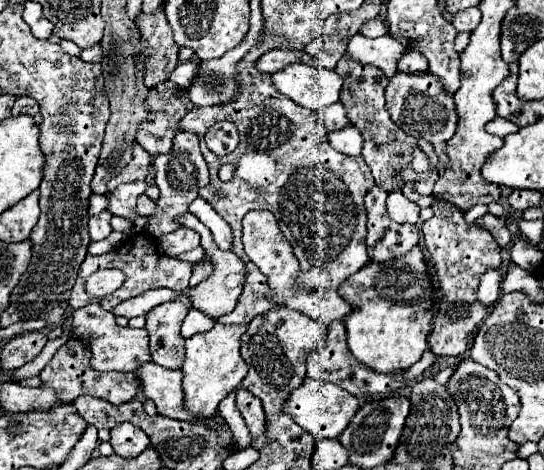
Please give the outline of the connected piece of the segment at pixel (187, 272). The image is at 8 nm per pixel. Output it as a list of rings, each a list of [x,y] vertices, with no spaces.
[[[136,232],[136,234],[128,236],[124,240],[124,244],[114,252],[108,252],[108,254],[102,254],[102,256],[92,256],[92,254],[86,256],[86,260],[82,262],[80,272],[78,272],[78,280],[76,280],[76,284],[72,288],[72,294],[70,294],[70,306],[72,308],[82,308],[82,306],[94,302],[94,298],[90,298],[88,292],[86,292],[86,278],[90,274],[94,274],[98,268],[118,268],[126,274],[126,282],[114,294],[106,296],[104,300],[98,300],[106,310],[114,310],[120,302],[124,302],[128,298],[134,298],[134,296],[146,292],[146,290],[152,290],[152,288],[172,288],[172,290],[182,292],[184,288],[188,288],[188,280],[192,276],[194,264],[176,260],[174,256],[168,256],[168,254],[162,254],[152,236],[148,236],[146,232]]]

